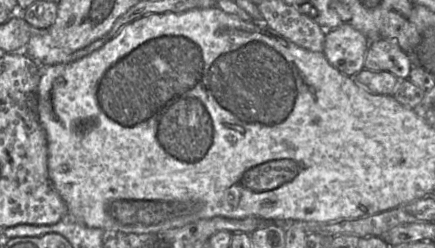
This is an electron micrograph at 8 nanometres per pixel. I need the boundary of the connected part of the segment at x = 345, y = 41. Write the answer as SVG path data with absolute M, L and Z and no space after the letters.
M350 25L326 30L323 53L331 66L354 77L364 68L370 40Z

